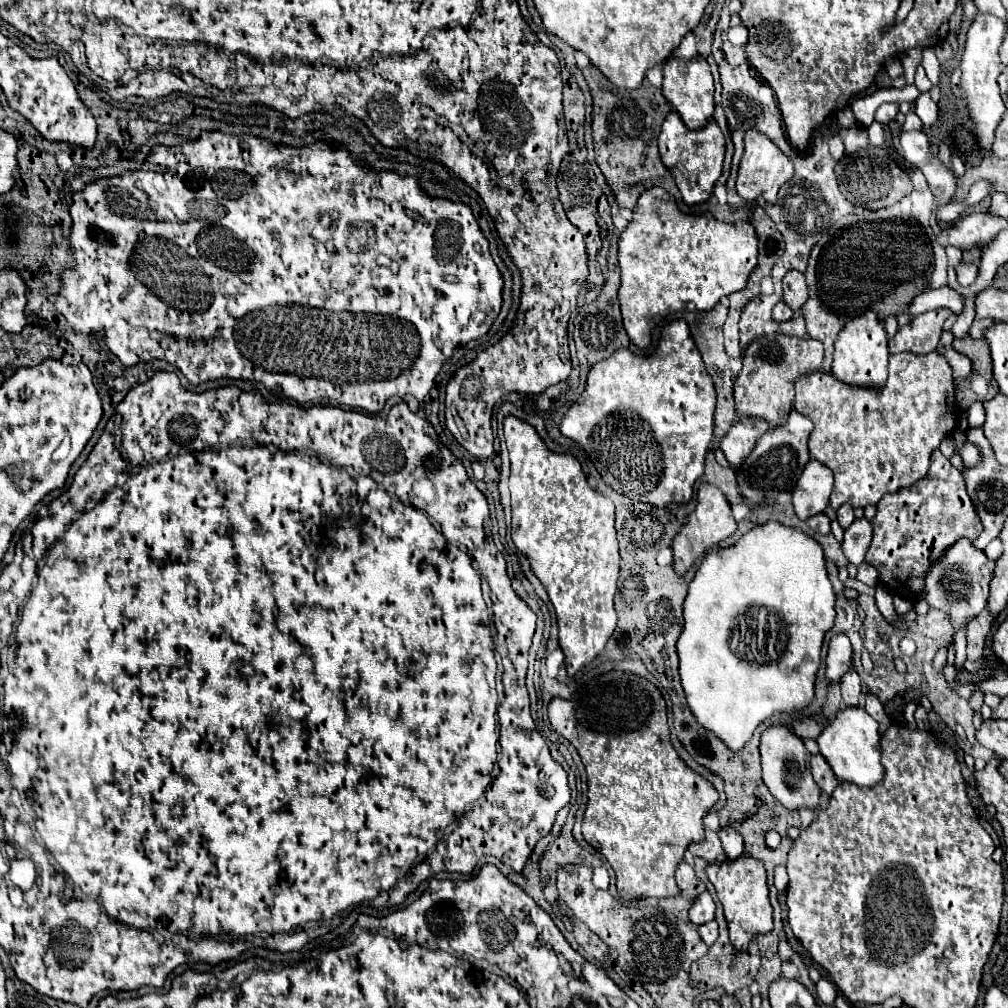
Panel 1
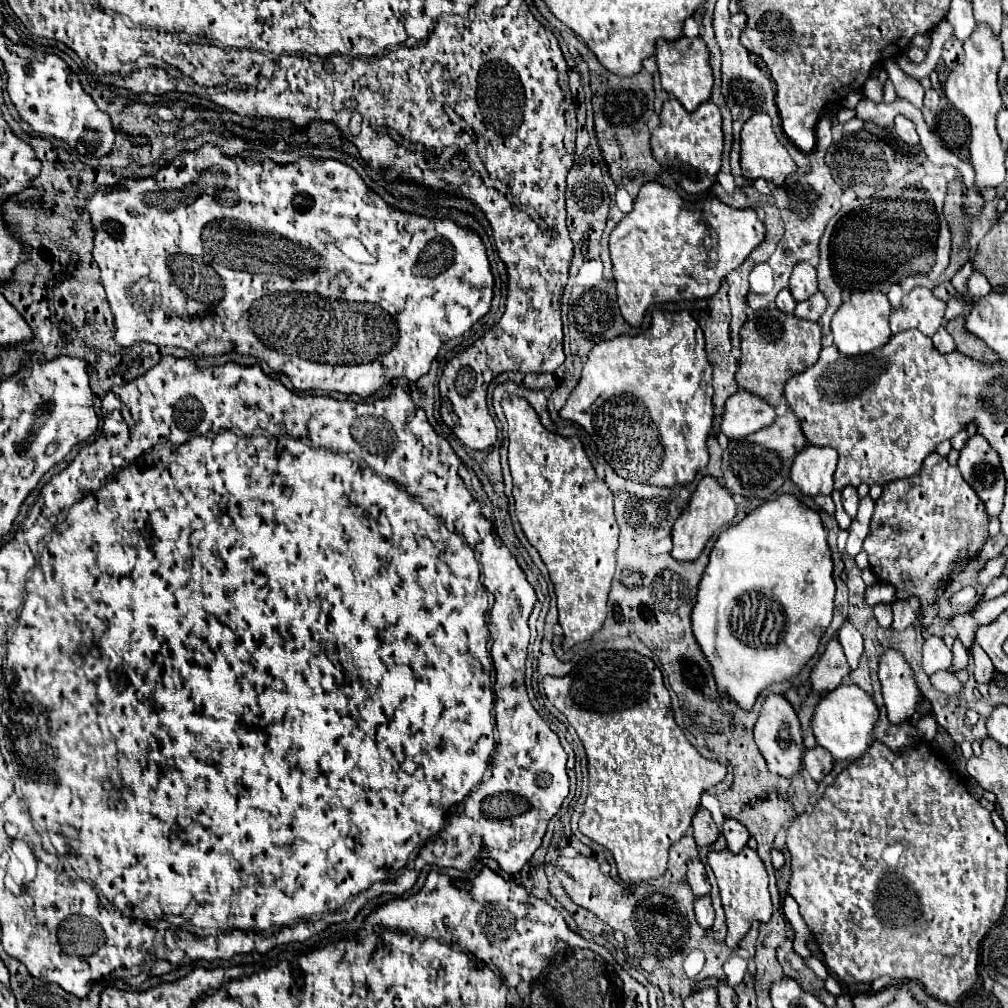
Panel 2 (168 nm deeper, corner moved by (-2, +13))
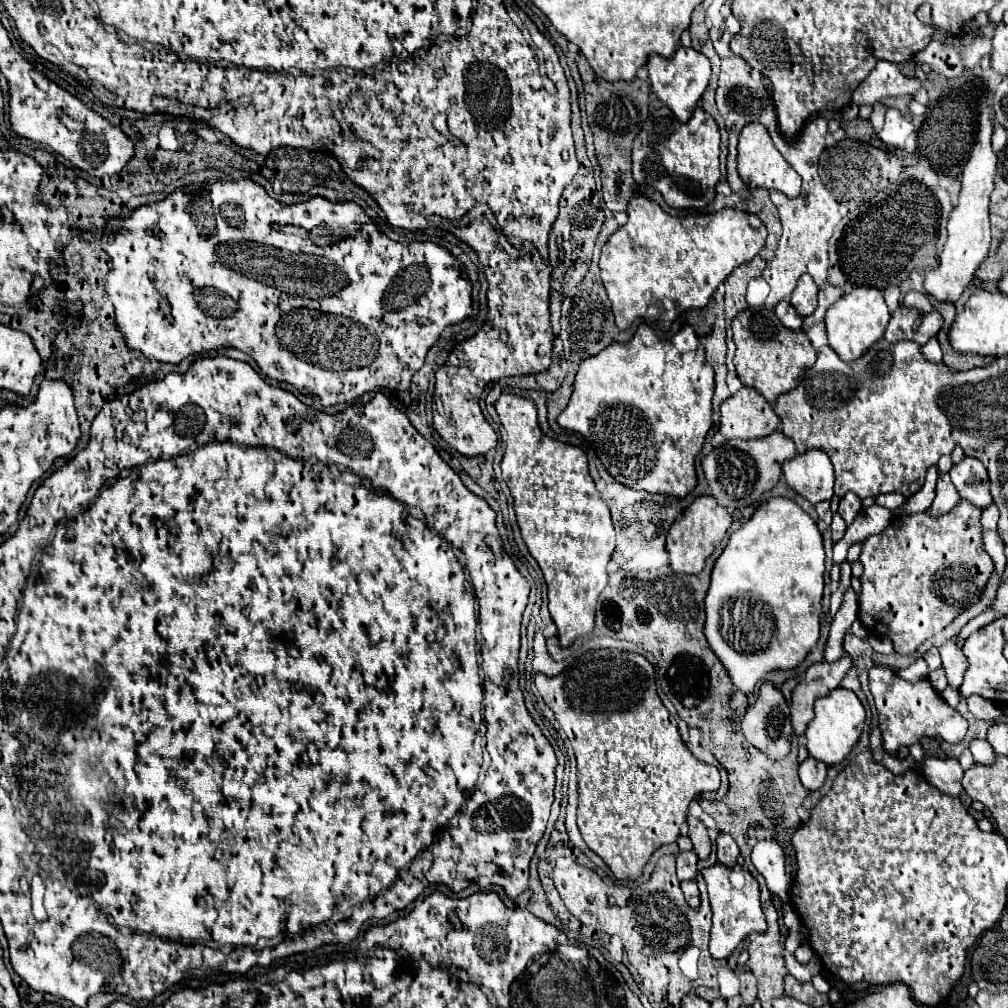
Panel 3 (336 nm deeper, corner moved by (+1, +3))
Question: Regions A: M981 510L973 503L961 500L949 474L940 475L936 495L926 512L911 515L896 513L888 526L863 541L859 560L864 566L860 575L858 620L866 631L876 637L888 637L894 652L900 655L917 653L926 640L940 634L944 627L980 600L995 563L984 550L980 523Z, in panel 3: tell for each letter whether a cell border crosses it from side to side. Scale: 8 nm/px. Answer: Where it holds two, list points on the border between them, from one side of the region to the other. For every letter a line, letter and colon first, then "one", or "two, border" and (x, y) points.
A: two, border (961, 500), (940, 516), (931, 516), (924, 512)

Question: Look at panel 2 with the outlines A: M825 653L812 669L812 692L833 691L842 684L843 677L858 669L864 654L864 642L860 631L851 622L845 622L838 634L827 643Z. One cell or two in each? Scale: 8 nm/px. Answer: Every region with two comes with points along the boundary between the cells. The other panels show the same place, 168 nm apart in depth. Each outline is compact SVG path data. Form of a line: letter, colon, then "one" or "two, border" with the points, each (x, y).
A: two, border (838, 634), (837, 640), (844, 652), (846, 663), (851, 670)

